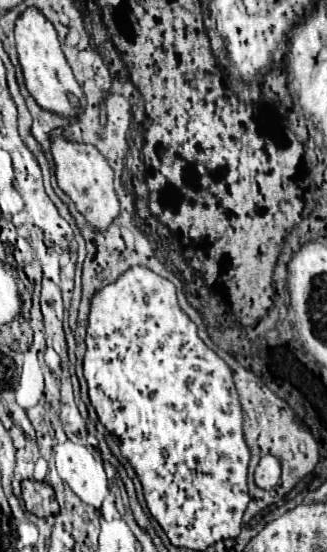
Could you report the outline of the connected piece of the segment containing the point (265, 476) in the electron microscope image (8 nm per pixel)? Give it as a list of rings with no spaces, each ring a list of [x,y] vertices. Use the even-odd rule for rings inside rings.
[[[267,454],[261,458],[259,466],[255,468],[255,484],[263,490],[271,490],[281,478],[281,464],[275,456]]]

